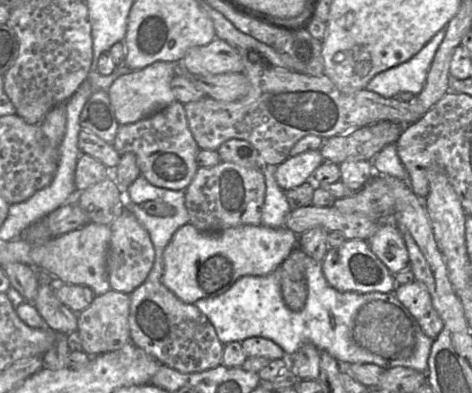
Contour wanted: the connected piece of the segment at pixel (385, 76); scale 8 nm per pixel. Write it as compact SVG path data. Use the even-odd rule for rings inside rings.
M446 27L438 31L410 60L378 73L367 84L366 89L387 98L395 97L400 92L419 95L445 35Z

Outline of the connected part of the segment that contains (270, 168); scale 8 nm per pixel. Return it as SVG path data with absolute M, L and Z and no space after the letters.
M267 164L262 170L265 176L266 194L261 224L269 228L285 228L285 221L291 209L285 191L276 182L277 165Z

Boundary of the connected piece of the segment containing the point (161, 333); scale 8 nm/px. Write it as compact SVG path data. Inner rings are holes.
M145 281L129 297L131 341L159 364L180 373L199 373L222 364L224 345L208 318L195 305L179 300L161 281Z

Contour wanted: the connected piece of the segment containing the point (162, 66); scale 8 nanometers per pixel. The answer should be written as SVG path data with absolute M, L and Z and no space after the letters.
M157 61L143 69L125 73L111 84L108 94L120 125L150 117L176 101L170 83L177 74L179 63L181 62Z

